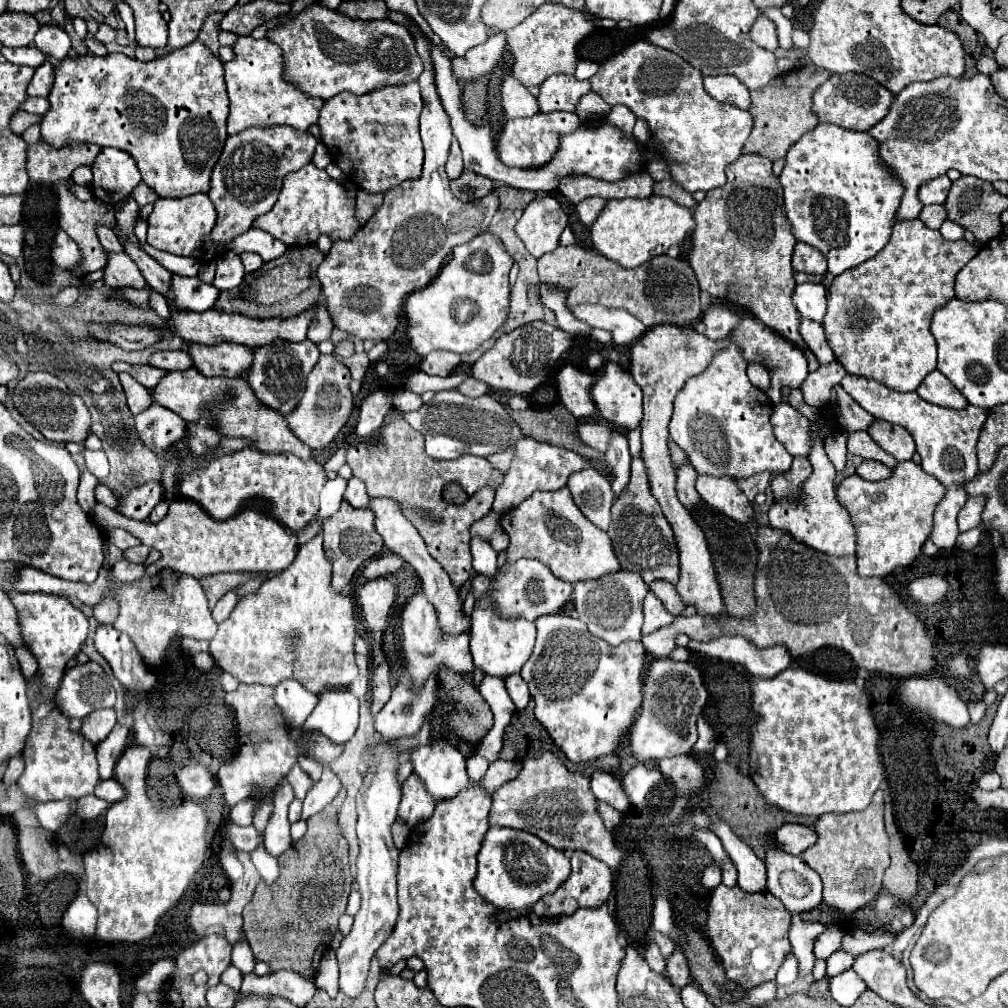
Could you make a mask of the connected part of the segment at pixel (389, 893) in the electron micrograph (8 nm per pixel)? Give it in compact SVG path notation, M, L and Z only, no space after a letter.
M386 744L374 748L374 758L370 762L370 770L364 778L364 786L358 792L358 840L360 840L360 856L358 856L358 876L356 882L362 894L362 906L354 916L354 926L348 938L342 940L336 950L336 958L340 964L340 990L358 998L366 986L370 960L382 942L392 934L398 920L398 900L396 900L396 868L398 856L390 834L390 826L396 820L396 810L400 804L400 786L396 782L396 756L388 750Z

